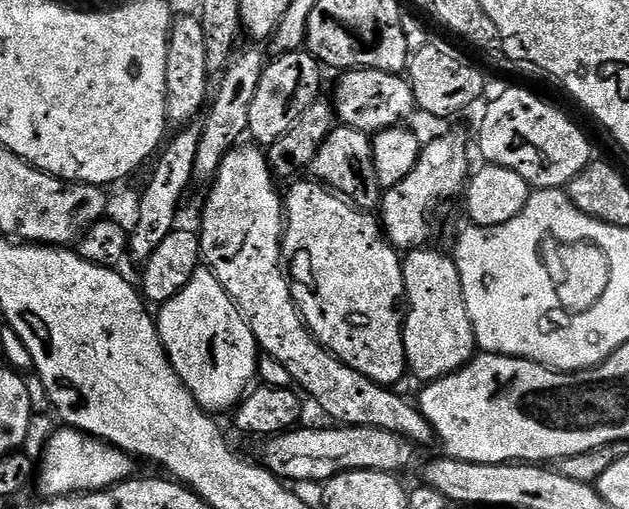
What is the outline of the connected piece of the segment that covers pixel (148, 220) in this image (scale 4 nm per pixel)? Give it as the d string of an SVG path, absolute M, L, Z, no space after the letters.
M194 121L185 125L172 140L171 138L160 150L154 162L153 173L145 187L142 188L140 218L135 229L130 231L128 236L128 252L131 259L145 263L157 249L158 244L176 228L177 211L179 203L190 183L193 181L197 147L203 138L202 122Z

